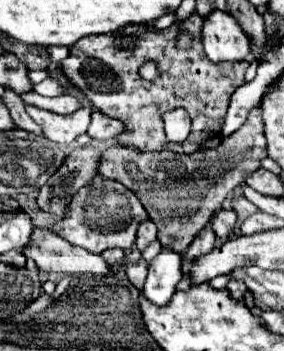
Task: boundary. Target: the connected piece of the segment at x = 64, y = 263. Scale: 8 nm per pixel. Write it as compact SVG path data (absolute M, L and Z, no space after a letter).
M34 227L30 235L30 243L22 249L22 253L34 259L38 269L42 271L56 271L56 273L68 273L74 277L92 277L92 279L112 275L108 263L100 255L70 245L56 233L40 227Z

